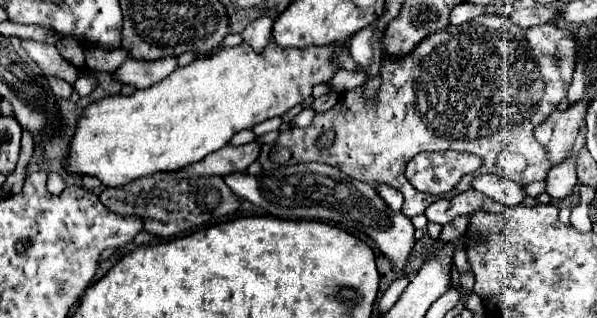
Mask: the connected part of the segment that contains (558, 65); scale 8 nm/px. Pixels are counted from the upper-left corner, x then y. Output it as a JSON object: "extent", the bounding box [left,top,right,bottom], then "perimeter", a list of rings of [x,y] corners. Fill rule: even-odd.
{"extent":[287,16,577,218],"perimeter":[[[479,16],[475,20],[469,20],[461,26],[451,26],[445,28],[445,32],[435,32],[433,36],[429,36],[429,40],[425,40],[425,44],[421,44],[421,48],[417,48],[417,52],[413,52],[413,56],[405,56],[405,60],[397,60],[397,64],[393,64],[393,60],[385,60],[383,58],[383,66],[381,66],[381,88],[377,92],[377,104],[365,104],[365,100],[361,100],[361,88],[355,88],[355,90],[349,90],[345,92],[341,98],[349,98],[349,108],[345,108],[343,100],[339,100],[339,104],[335,108],[331,108],[329,112],[325,114],[315,114],[315,120],[309,128],[295,128],[295,130],[289,130],[287,136],[289,136],[289,150],[293,152],[293,158],[291,158],[291,164],[297,164],[297,162],[325,162],[329,166],[337,166],[341,168],[341,172],[361,180],[361,182],[367,182],[371,186],[375,186],[375,182],[385,182],[393,188],[399,188],[405,196],[405,202],[403,202],[403,212],[407,218],[413,218],[417,214],[423,214],[423,210],[433,204],[435,200],[439,200],[441,196],[431,196],[431,194],[421,194],[417,192],[409,182],[407,178],[403,176],[405,174],[405,166],[407,162],[419,154],[419,152],[427,152],[427,150],[457,150],[457,152],[479,152],[483,164],[479,168],[479,174],[497,174],[497,176],[503,176],[499,164],[497,164],[497,156],[503,148],[509,148],[509,146],[521,146],[521,152],[525,152],[525,146],[531,146],[531,154],[527,154],[527,162],[531,166],[527,166],[527,178],[525,178],[525,184],[531,184],[531,182],[537,182],[537,180],[545,180],[547,178],[547,172],[549,168],[553,166],[551,162],[547,162],[547,156],[545,156],[545,148],[535,140],[533,136],[533,128],[543,124],[545,118],[549,118],[549,114],[559,106],[559,102],[567,96],[567,90],[571,86],[571,80],[573,80],[573,72],[575,72],[575,60],[577,60],[577,38],[575,34],[569,30],[569,28],[559,28],[555,24],[543,24],[543,26],[533,26],[533,28],[521,28],[517,26],[509,16]],[[325,130],[335,130],[335,142],[331,148],[327,150],[321,150],[317,146],[317,138],[325,132]]]}

